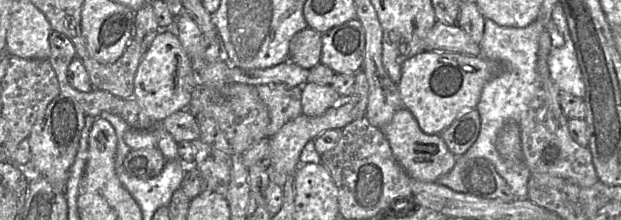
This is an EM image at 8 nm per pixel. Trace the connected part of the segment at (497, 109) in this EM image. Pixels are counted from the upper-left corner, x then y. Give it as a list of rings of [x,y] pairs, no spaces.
[[[490,19],[484,21],[484,32],[481,42],[481,57],[499,63],[503,68],[503,72],[490,79],[483,87],[480,100],[476,106],[479,112],[481,126],[477,140],[474,144],[461,156],[456,158],[454,167],[447,174],[438,178],[437,183],[446,186],[456,192],[466,192],[466,188],[461,179],[461,173],[468,160],[473,158],[485,158],[489,160],[495,167],[499,175],[507,182],[515,199],[528,199],[528,180],[532,174],[530,169],[524,162],[513,162],[504,159],[496,149],[496,140],[501,128],[509,121],[520,122],[522,113],[527,109],[527,105],[533,94],[535,93],[535,80],[537,77],[537,53],[539,49],[539,37],[543,31],[543,26],[539,21],[534,21],[524,28],[504,27],[496,24]]]

